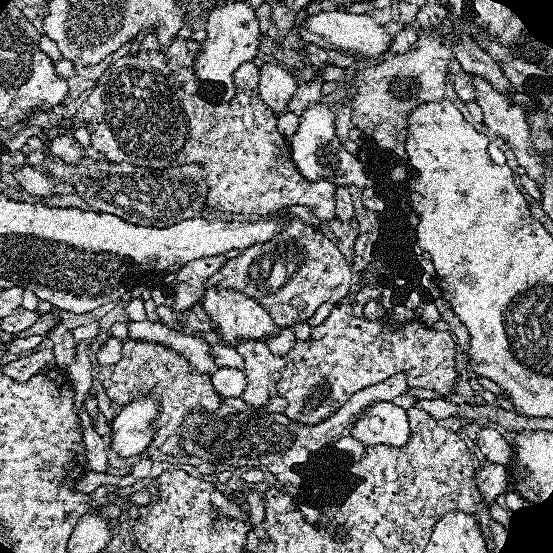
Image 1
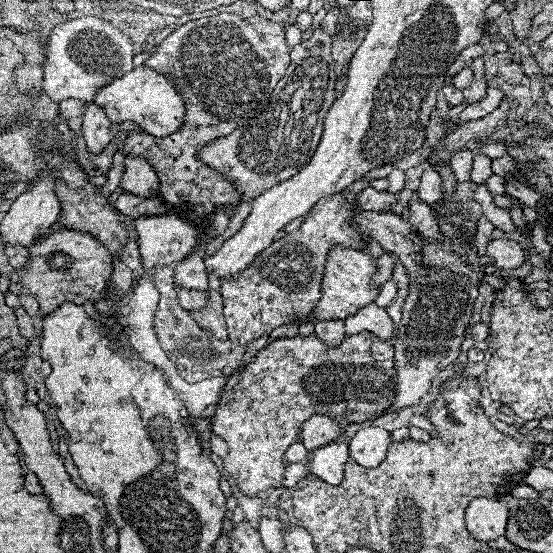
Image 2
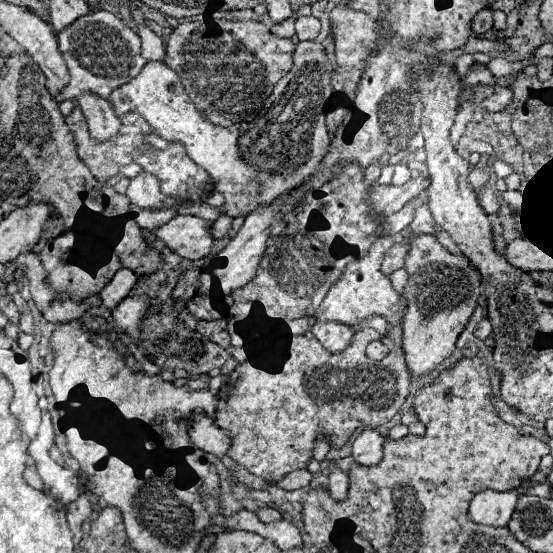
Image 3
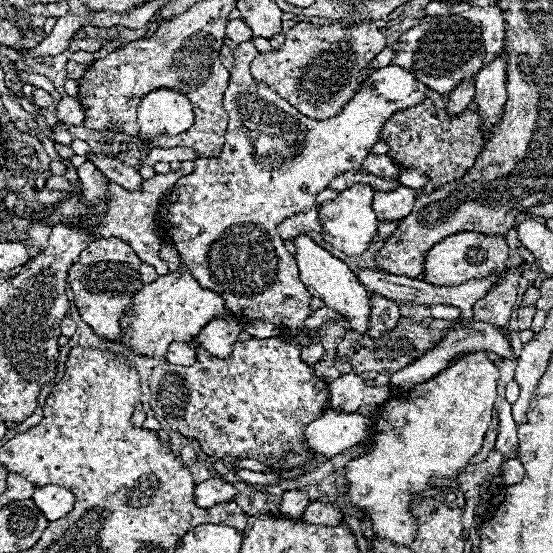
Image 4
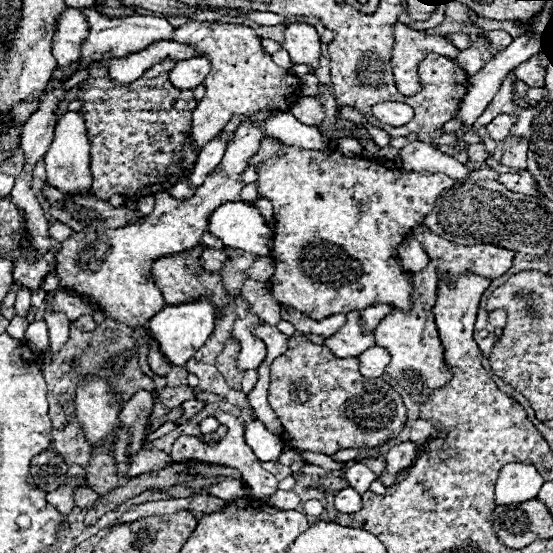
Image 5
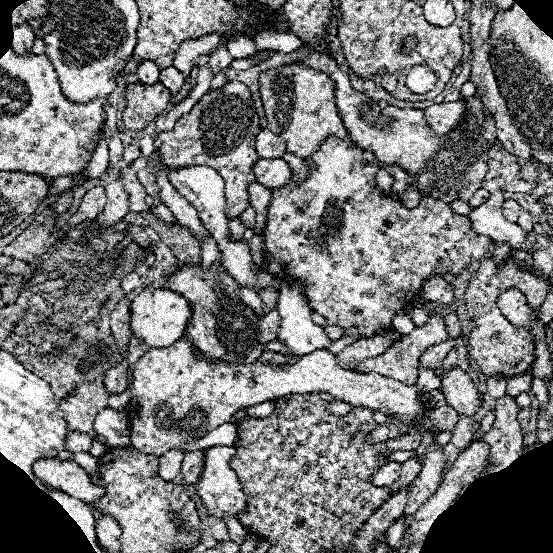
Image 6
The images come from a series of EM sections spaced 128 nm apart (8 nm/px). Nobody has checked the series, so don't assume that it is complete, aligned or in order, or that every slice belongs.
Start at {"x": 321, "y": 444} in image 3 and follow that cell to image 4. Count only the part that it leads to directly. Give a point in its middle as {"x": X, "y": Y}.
{"x": 252, "y": 465}

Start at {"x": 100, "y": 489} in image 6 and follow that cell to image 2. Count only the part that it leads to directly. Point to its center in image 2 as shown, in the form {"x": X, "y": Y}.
{"x": 35, "y": 212}

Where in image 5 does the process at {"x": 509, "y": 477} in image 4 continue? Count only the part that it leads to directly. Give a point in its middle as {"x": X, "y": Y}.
{"x": 49, "y": 470}

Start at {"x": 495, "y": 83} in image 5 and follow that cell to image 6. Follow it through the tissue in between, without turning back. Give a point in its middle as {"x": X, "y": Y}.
{"x": 488, "y": 219}

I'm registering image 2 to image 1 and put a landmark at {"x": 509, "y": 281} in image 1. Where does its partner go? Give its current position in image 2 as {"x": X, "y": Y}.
{"x": 139, "y": 465}

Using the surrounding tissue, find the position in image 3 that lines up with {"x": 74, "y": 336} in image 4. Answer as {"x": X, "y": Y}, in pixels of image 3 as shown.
{"x": 478, "y": 336}

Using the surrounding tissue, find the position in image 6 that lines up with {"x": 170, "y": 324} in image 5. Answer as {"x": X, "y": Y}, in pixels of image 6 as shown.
{"x": 171, "y": 327}

